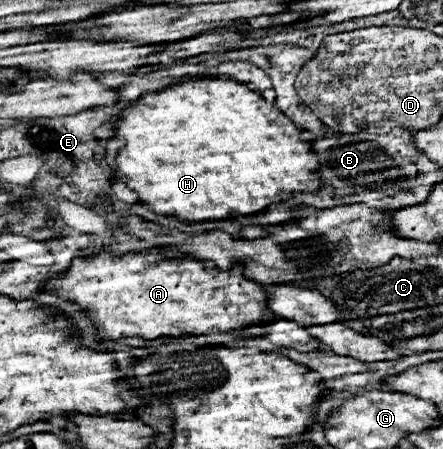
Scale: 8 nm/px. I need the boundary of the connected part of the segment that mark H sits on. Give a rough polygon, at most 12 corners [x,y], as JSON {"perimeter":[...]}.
{"perimeter":[[228,76],[144,94],[106,158],[156,214],[318,192],[300,128]]}

